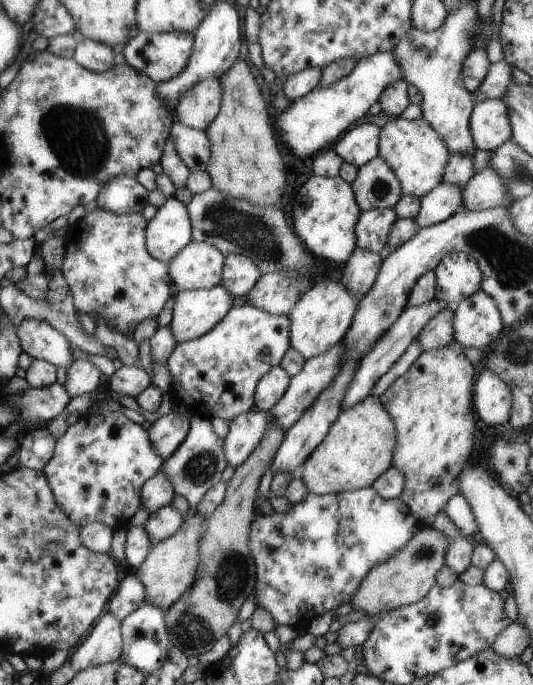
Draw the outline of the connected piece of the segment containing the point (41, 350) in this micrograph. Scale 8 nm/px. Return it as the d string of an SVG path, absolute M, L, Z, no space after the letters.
M27 319L16 329L23 351L32 359L41 359L57 368L68 369L74 361L71 343L63 333L45 321Z

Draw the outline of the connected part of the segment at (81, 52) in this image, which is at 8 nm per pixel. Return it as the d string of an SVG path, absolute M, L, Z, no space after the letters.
M80 31L73 38L77 41L74 59L77 64L93 72L105 72L115 66L113 48L100 41L86 39Z

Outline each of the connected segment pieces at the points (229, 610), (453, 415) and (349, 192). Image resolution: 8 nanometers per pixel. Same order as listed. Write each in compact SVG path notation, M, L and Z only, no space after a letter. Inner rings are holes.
M274 419L269 420L264 437L248 459L235 468L234 476L227 482L224 501L204 524L196 579L192 587L168 608L165 617L170 646L179 647L188 657L199 657L209 652L228 633L242 605L254 591L257 569L249 546L249 535L255 520L255 503L262 476L284 441L285 432Z
M454 341L440 349L423 351L408 372L379 397L384 409L395 418L397 446L393 466L400 468L407 478L405 490L400 494L400 498L421 523L429 516L436 517L446 507L448 500L461 492L460 476L468 460L472 458L476 446L474 376L476 376L474 365L464 355L464 348Z
M313 175L298 190L293 202L294 228L306 250L328 262L346 263L357 248L355 227L361 216L353 187L338 177Z

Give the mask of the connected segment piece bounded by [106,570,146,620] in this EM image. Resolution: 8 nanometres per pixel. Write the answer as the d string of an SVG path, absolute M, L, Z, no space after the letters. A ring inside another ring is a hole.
M130 570L130 574L120 582L117 592L111 597L106 611L122 620L145 603L146 588L136 572Z

